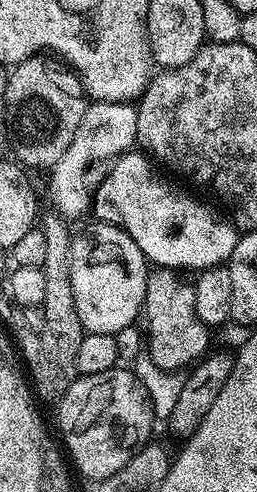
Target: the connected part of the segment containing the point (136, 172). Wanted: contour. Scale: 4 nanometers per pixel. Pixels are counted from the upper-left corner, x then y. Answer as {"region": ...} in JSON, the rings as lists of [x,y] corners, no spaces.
{"region":[[[130,152],[121,155],[108,167],[105,178],[97,185],[93,194],[91,214],[97,222],[108,222],[110,226],[118,226],[143,252],[143,256],[154,267],[175,270],[178,272],[200,272],[228,263],[231,252],[235,252],[235,244],[239,231],[228,217],[216,214],[209,206],[204,206],[197,198],[176,190],[169,182],[164,182],[156,174],[154,163],[144,153]]]}

